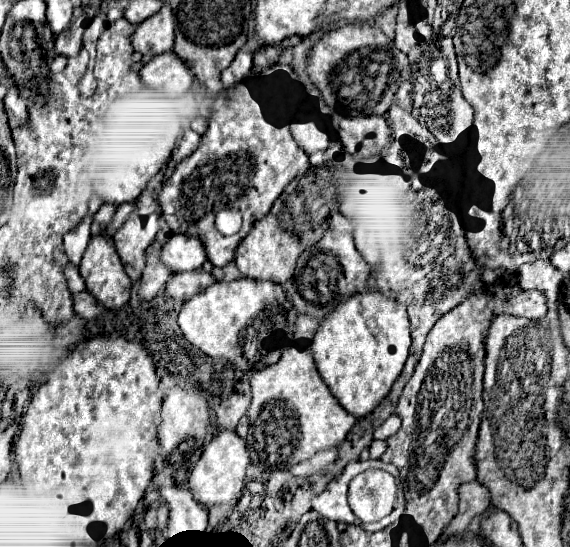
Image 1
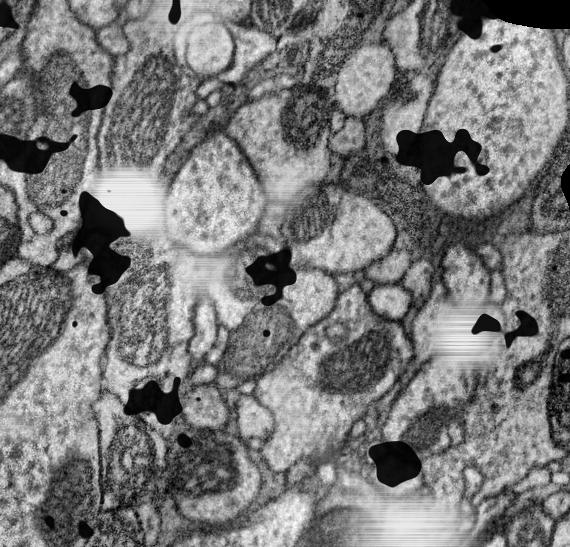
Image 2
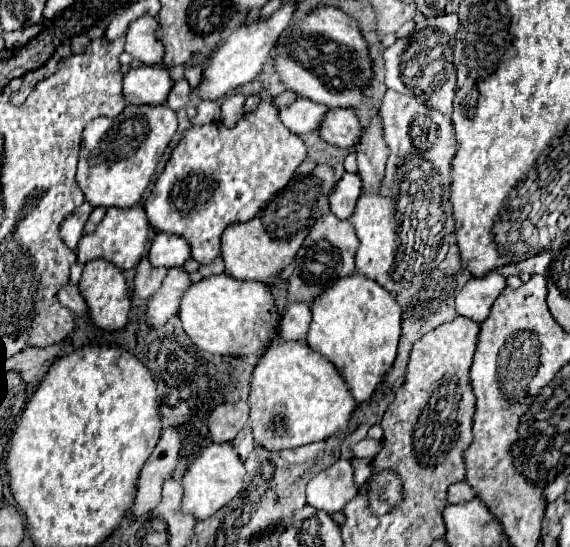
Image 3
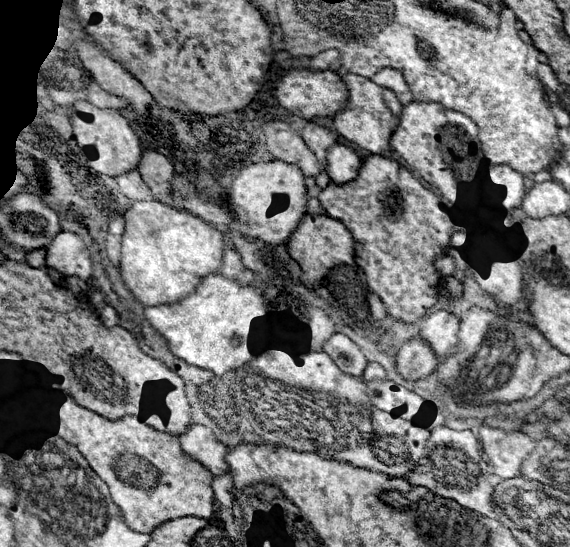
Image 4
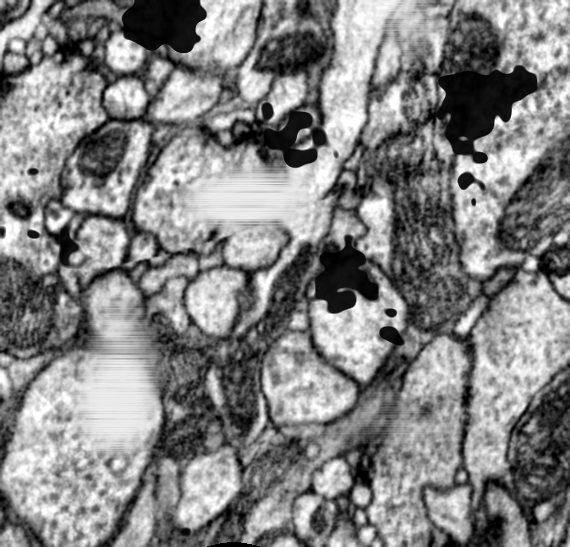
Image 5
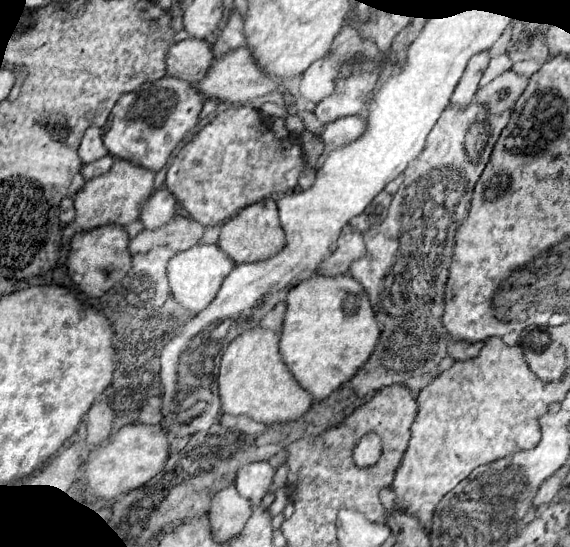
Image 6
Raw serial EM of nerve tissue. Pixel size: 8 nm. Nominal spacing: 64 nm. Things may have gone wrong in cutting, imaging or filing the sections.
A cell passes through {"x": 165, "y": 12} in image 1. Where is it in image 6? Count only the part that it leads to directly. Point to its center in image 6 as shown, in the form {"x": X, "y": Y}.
{"x": 207, "y": 15}

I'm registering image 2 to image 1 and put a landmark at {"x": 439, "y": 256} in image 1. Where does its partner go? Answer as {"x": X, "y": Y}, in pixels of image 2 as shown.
{"x": 130, "y": 281}

